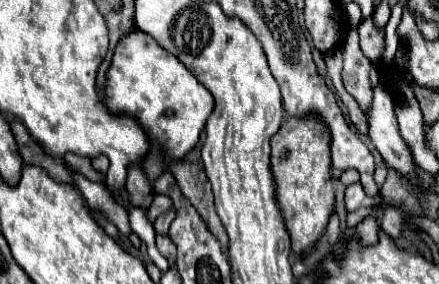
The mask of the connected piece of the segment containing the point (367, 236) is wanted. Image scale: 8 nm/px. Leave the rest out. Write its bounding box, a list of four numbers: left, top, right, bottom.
[342,217,380,245]

